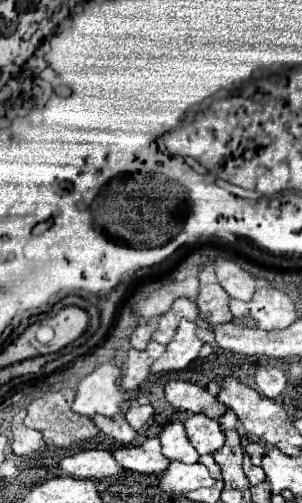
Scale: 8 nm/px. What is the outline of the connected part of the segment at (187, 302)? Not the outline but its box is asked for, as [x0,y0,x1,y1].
[152,297,198,345]

